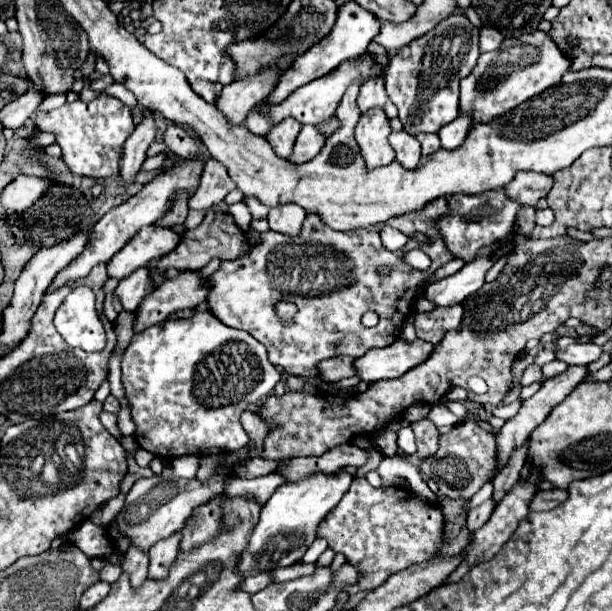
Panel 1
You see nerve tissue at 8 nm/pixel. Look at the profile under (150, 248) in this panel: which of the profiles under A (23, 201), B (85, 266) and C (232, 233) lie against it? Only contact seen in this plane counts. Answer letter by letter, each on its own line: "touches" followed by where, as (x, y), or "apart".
A: apart
B: touches (128, 241)
C: touches (171, 249)

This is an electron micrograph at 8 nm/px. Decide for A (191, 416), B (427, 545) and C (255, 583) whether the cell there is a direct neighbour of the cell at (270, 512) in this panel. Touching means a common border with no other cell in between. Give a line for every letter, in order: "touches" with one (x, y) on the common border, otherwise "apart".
A: apart
B: touches (332, 508)
C: touches (257, 573)

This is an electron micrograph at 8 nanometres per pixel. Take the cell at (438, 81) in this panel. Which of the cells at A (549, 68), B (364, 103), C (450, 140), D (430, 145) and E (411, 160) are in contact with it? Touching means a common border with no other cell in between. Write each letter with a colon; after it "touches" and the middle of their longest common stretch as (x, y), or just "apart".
A: touches (461, 79)
B: touches (389, 97)
C: touches (448, 123)
D: touches (426, 132)
E: touches (410, 133)

